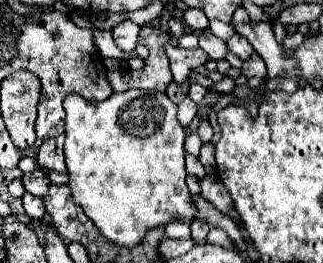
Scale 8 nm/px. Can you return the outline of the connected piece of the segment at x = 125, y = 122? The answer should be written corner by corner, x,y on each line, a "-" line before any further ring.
129,89
113,93
105,101
85,101
79,95
67,95
65,107
65,163
73,201
85,211
95,227
117,245
135,247
149,229
169,223
191,225
197,215
191,193
185,185
185,131
177,121
177,105
161,91

